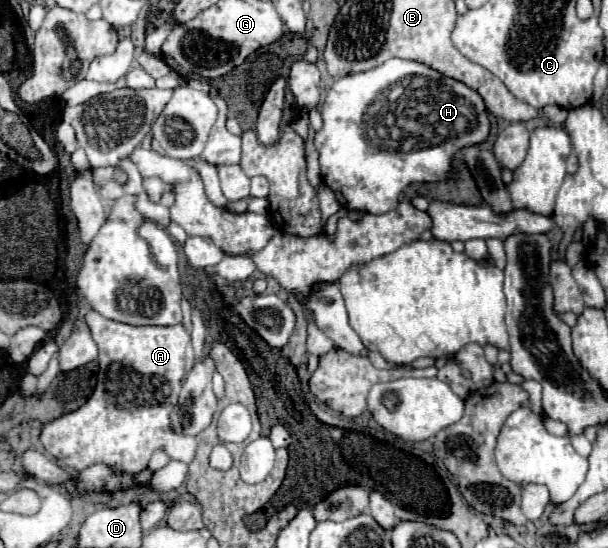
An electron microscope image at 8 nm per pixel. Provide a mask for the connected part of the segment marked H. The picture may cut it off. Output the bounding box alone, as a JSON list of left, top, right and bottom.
[315,59,489,215]

